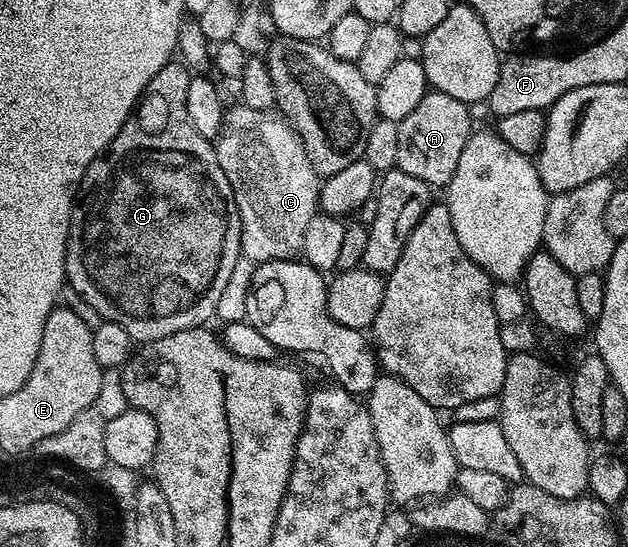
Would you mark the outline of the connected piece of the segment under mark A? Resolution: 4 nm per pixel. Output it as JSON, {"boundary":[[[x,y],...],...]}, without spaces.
{"boundary":[[[432,89],[426,91],[423,101],[419,101],[413,112],[407,113],[407,117],[403,117],[403,121],[397,125],[399,161],[396,170],[411,173],[411,177],[419,177],[419,181],[429,184],[433,189],[441,189],[449,184],[458,168],[463,147],[475,130],[469,111],[470,104],[455,101],[455,97],[447,97],[447,93]]]}

